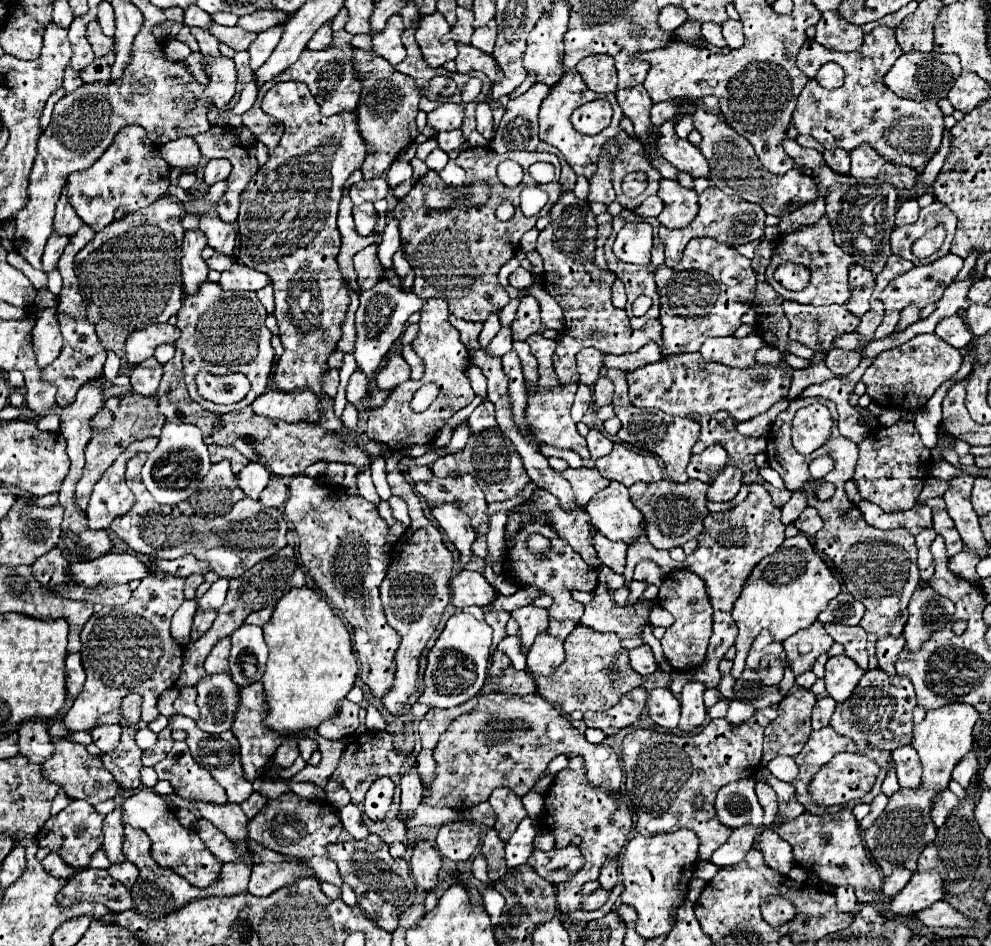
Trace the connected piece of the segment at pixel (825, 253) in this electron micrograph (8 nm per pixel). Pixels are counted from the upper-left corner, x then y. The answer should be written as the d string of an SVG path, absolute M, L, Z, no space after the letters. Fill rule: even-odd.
M821 216L817 224L813 226L801 226L799 230L781 236L775 242L775 250L771 256L771 264L767 266L767 282L769 286L773 286L773 290L777 290L785 300L795 300L799 304L813 304L813 306L823 306L823 304L839 304L839 306L847 306L847 302L851 300L851 288L849 288L849 268L855 264L855 258L847 252L843 252L835 240L833 240L833 230L831 230L831 220L829 216ZM785 262L795 262L795 264L803 264L805 268L811 270L811 282L805 290L801 292L791 292L785 290L781 284L775 282L773 278L773 270L779 264Z

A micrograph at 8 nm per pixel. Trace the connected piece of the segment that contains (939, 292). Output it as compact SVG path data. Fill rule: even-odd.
M947 254L947 256L943 256L943 258L936 260L932 264L925 264L925 266L915 266L913 270L909 270L909 272L905 272L905 274L901 274L901 276L897 276L895 280L891 280L889 282L889 286L881 292L881 300L883 300L883 304L885 304L885 318L883 318L883 322L881 322L881 326L877 328L877 332L875 332L875 338L885 338L885 336L889 336L893 330L895 330L895 324L899 322L899 312L907 306L907 304L917 304L917 306L925 306L925 304L929 304L929 302L937 302L941 299L945 288L951 284L951 280L957 276L957 272L963 268L963 260L959 258L959 256L955 256L955 254ZM923 296L929 296L929 298L933 298L933 300L919 300L919 298L923 298Z

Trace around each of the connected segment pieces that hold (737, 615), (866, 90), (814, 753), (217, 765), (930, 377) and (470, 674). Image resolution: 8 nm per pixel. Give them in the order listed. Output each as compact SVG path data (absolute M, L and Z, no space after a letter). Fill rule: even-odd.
M797 534L787 538L777 552L765 556L749 574L743 584L743 592L735 602L733 620L739 628L739 636L735 640L737 656L733 660L733 678L739 678L751 648L751 642L761 630L769 630L775 642L787 640L801 628L809 628L817 614L827 608L829 600L833 600L841 592L839 580L833 576L829 566L817 556L809 538Z
M879 26L873 32L869 32L865 36L861 50L849 54L827 50L815 40L807 40L797 54L797 68L809 76L809 82L805 84L805 90L799 94L793 126L799 130L799 134L807 134L819 140L827 150L837 146L853 150L855 146L867 142L893 164L909 166L915 170L925 166L939 150L945 130L943 112L933 100L927 102L905 100L893 94L883 84L885 72L895 64L895 60L901 54L903 52L895 40L895 32L887 26ZM825 62L837 62L845 70L845 84L841 88L827 90L815 82L813 76ZM903 120L915 120L915 124L927 124L927 136L923 136L923 144L919 144L919 148L891 148L891 144L887 144L887 136L891 136L891 132L895 132L895 124L903 124Z
M825 726L823 730L813 730L809 740L805 742L803 750L797 754L797 766L799 766L799 774L797 778L791 782L791 786L795 788L795 798L797 802L801 802L805 806L805 812L809 814L822 816L827 812L835 814L835 808L838 811L847 808L853 809L856 802L851 800L843 806L833 806L832 808L815 808L815 804L811 804L811 798L807 796L807 784L811 782L811 776L819 770L819 766L827 764L837 752L845 752L845 750L853 750L857 752L853 740L847 740L843 736L839 736L831 726Z
M175 714L169 720L169 726L175 728L183 728L187 732L187 746L193 754L193 758L197 760L197 764L201 764L203 768L209 768L211 776L219 782L219 786L225 788L227 792L227 800L229 802L237 802L241 804L243 800L247 800L247 796L253 792L253 784L243 776L243 766L241 766L241 756L239 756L239 742L233 736L233 732L221 732L221 734L207 734L203 730L197 728L197 724L191 718L185 718L181 714Z
M917 334L899 348L881 352L873 360L873 364L865 370L861 380L867 386L867 394L881 406L885 408L899 406L901 410L915 410L925 406L933 392L959 370L961 362L963 358L959 350L949 346L937 334Z
M455 612L447 620L435 646L427 654L425 688L417 698L417 702L437 708L453 708L457 704L467 702L471 696L475 696L481 690L487 678L489 652L491 652L491 626L479 622L471 614Z

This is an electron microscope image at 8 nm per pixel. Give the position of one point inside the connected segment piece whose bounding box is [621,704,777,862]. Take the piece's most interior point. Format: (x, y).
(663, 771)

